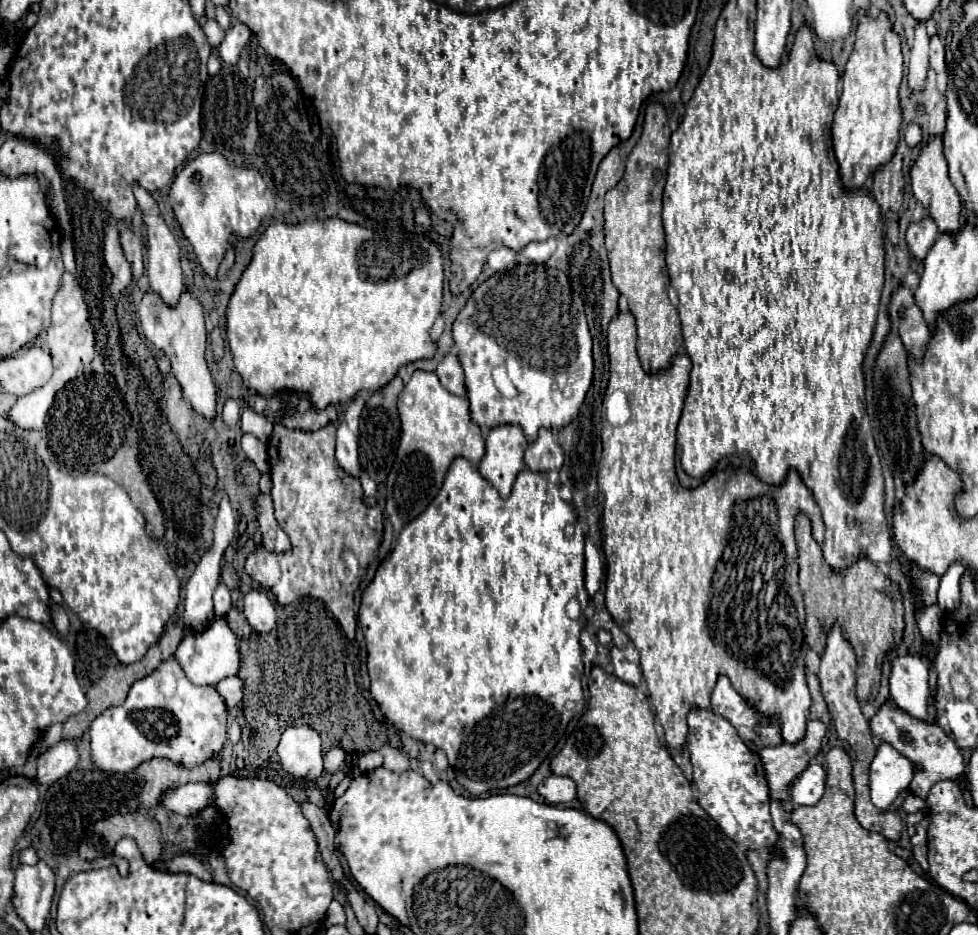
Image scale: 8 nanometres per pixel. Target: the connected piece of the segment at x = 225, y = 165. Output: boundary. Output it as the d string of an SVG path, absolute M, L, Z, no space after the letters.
M218 152L200 154L190 160L172 182L168 202L182 226L184 236L194 248L200 266L210 278L216 278L218 266L222 264L226 252L240 240L248 240L270 216L274 208L274 196L252 166L240 166L224 158Z

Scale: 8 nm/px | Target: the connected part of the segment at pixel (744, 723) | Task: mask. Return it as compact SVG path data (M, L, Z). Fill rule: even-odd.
M726 676L718 678L718 684L712 692L710 708L714 714L726 718L754 752L764 746L780 744L778 722L760 718L760 714L740 698L740 694L732 688Z

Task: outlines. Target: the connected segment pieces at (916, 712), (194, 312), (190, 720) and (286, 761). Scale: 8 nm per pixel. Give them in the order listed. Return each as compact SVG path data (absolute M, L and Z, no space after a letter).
M902 656L892 660L890 698L894 706L916 720L928 714L928 664L920 656Z
M146 292L138 306L138 314L140 314L140 324L144 330L144 336L168 356L168 360L172 364L172 374L180 382L184 398L190 402L190 406L194 408L196 414L200 414L206 422L212 422L216 418L218 386L206 364L208 336L206 336L206 328L204 328L202 306L196 300L196 296L184 292L180 298L180 306L176 306L176 310L168 310L168 306L164 306L164 302L160 302L160 298L156 298L156 294Z
M168 658L150 676L134 682L124 704L108 708L92 722L92 760L104 772L132 772L152 758L192 770L222 750L226 728L228 714L216 688L192 684L178 660Z
M310 726L288 728L278 744L280 764L296 778L316 780L322 774L322 742L320 734Z

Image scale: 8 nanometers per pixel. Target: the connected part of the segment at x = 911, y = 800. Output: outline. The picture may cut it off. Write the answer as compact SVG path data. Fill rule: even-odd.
M908 792L908 796L904 798L904 802L902 802L902 806L898 810L910 814L910 812L918 812L918 810L924 810L924 808L926 808L924 806L924 800L922 798L916 798L912 792Z

